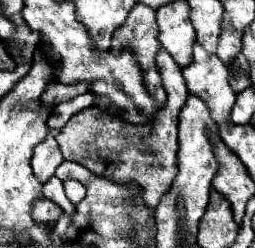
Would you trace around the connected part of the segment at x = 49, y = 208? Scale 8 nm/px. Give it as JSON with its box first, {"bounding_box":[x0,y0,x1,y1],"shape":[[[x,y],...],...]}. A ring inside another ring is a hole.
{"bounding_box":[31,198,62,228],"shape":[[[46,198],[38,200],[36,206],[34,206],[34,210],[31,212],[35,224],[46,227],[50,226],[51,228],[54,227],[54,222],[60,218],[60,214],[62,214],[62,210],[60,210],[54,202],[50,202],[50,200],[46,200]]]}

